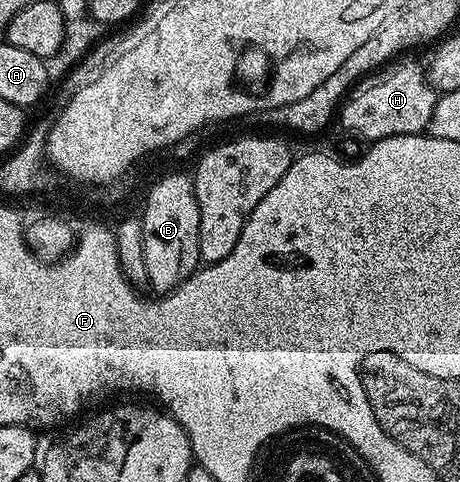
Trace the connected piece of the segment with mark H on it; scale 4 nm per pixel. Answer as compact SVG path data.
M404 60L393 61L361 78L348 91L338 110L338 122L340 118L349 135L373 143L390 136L423 134L427 131L430 116L436 107L437 91L429 82L423 65L400 61Z

